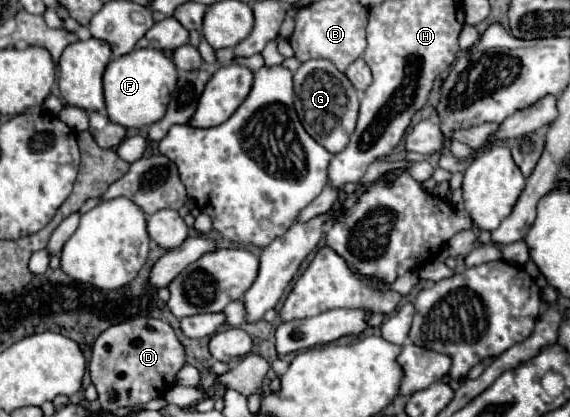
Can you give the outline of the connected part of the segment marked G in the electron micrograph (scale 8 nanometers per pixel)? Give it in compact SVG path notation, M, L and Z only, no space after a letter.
M327 58L303 62L299 70L293 74L293 86L295 86L295 110L307 134L313 140L317 140L323 148L327 148L331 154L341 152L349 144L349 136L353 134L357 124L359 98L355 86Z

